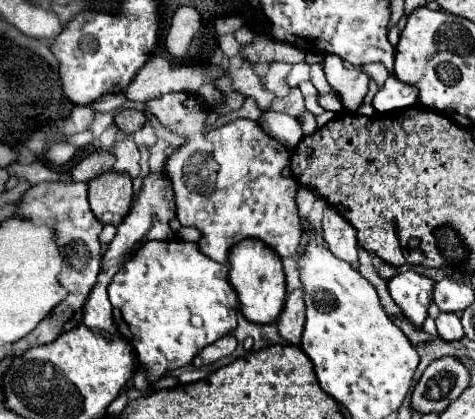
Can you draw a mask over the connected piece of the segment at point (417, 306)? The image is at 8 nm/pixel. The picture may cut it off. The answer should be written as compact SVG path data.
M408 270L404 274L396 274L388 282L388 290L392 300L398 304L402 314L410 320L412 326L420 328L426 320L426 310L432 302L432 288L434 280Z

